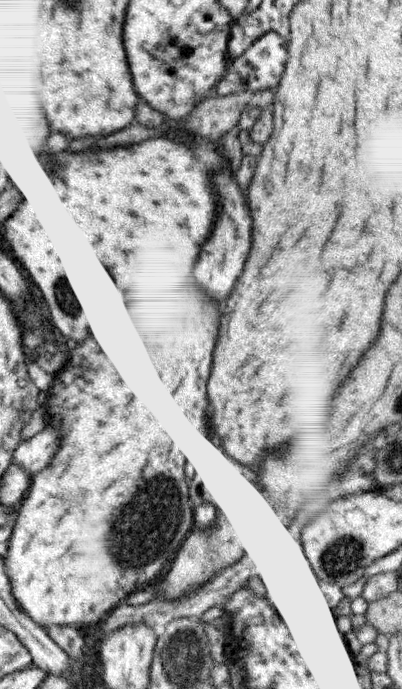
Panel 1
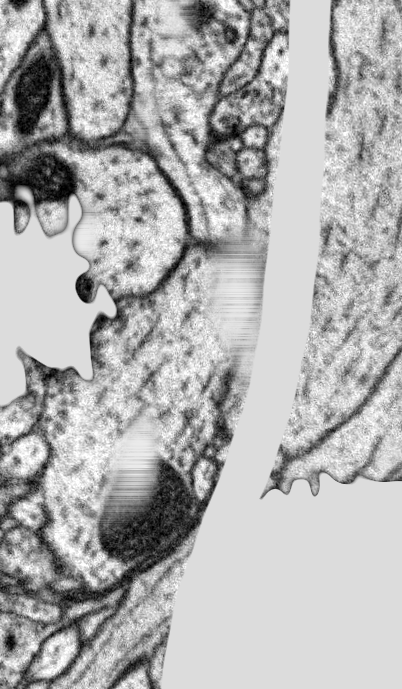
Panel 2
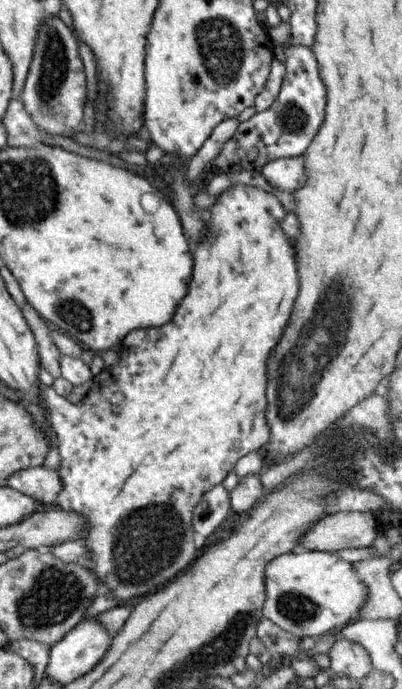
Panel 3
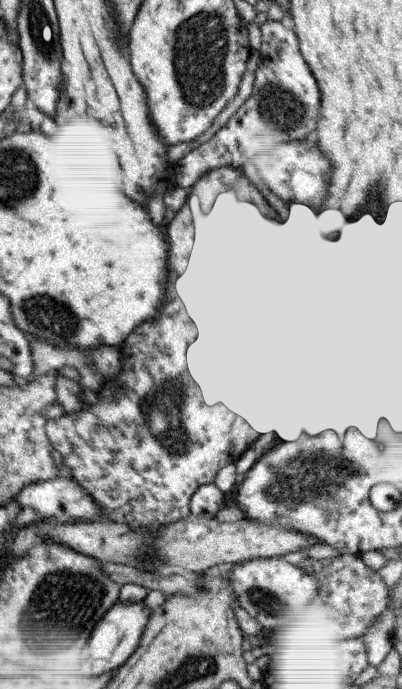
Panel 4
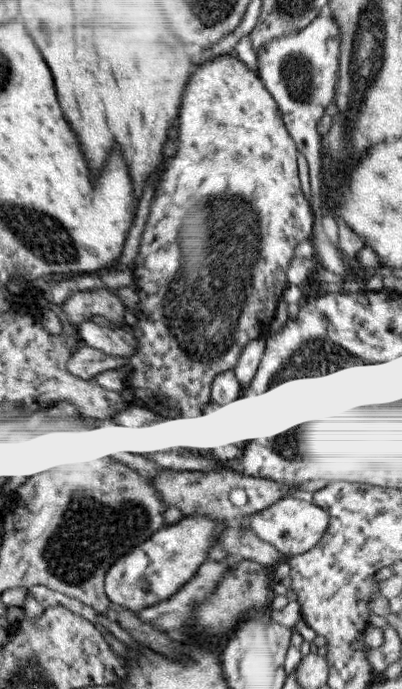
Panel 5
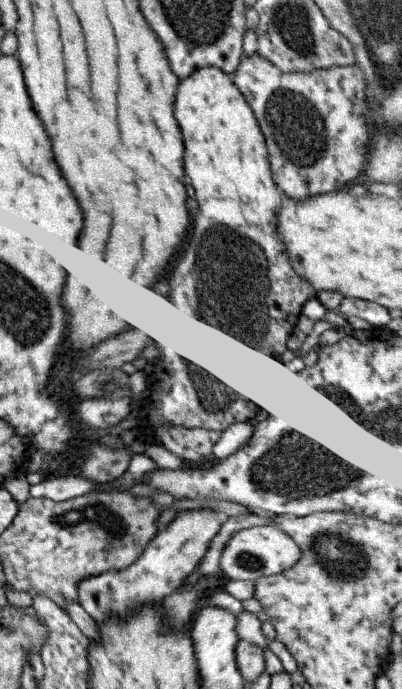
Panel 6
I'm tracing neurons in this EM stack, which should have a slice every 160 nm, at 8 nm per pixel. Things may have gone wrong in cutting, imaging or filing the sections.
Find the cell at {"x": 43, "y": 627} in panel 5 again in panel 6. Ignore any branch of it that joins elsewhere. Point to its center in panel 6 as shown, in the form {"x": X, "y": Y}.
{"x": 65, "y": 664}

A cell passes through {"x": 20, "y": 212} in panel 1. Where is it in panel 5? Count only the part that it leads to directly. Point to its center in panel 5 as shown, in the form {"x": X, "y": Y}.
{"x": 39, "y": 209}

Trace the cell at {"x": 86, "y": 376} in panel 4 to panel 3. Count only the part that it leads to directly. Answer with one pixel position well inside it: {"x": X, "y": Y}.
{"x": 49, "y": 358}

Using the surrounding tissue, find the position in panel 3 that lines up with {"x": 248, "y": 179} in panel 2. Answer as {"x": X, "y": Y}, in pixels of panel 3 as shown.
{"x": 257, "y": 216}

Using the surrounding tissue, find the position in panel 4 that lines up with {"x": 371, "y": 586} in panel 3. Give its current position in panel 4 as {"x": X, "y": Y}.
{"x": 362, "y": 584}

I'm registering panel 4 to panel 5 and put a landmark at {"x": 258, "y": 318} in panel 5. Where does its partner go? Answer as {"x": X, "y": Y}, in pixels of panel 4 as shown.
{"x": 239, "y": 436}

